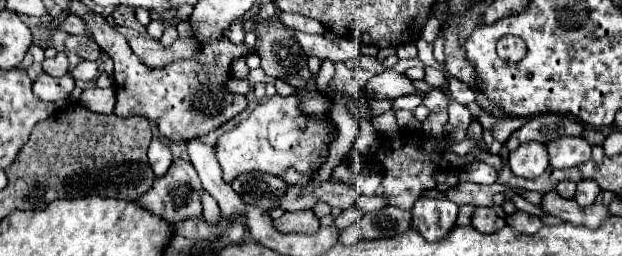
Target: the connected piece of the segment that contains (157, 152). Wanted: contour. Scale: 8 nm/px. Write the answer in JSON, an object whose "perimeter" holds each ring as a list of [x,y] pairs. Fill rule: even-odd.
{"perimeter":[[[152,140],[150,148],[148,148],[148,162],[150,162],[150,168],[154,170],[154,174],[160,178],[168,172],[168,168],[172,166],[172,152],[170,148],[160,142],[160,140]]]}

